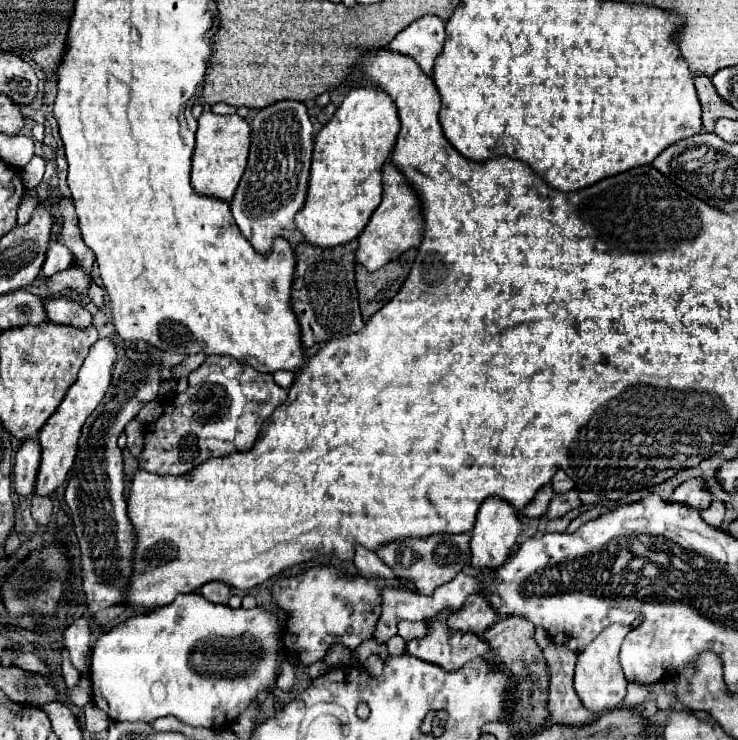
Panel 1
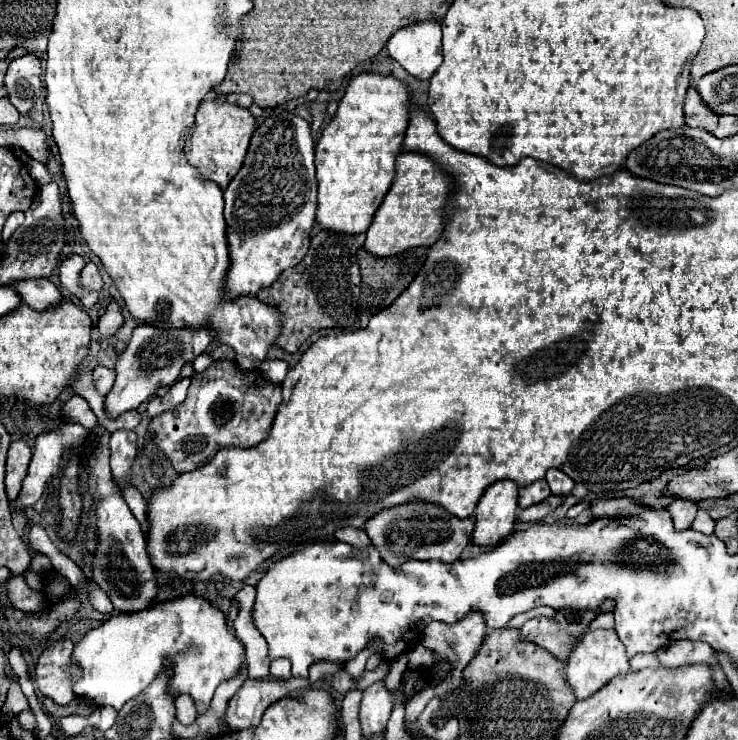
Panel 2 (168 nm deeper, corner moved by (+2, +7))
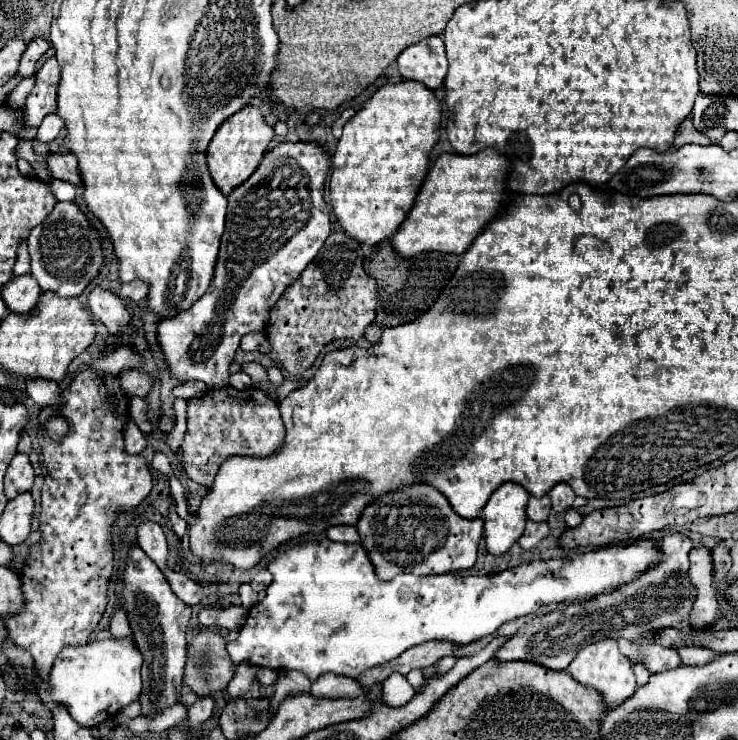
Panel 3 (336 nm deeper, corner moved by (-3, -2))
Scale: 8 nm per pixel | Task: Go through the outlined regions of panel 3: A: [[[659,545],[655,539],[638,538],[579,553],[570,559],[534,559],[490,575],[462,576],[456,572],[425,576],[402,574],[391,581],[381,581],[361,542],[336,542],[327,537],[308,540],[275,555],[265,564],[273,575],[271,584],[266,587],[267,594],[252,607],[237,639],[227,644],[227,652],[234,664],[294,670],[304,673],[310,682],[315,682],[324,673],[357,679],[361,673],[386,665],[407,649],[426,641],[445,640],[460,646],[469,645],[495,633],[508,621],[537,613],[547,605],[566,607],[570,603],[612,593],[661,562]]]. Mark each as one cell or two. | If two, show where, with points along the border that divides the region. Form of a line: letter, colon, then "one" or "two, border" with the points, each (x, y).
A: one

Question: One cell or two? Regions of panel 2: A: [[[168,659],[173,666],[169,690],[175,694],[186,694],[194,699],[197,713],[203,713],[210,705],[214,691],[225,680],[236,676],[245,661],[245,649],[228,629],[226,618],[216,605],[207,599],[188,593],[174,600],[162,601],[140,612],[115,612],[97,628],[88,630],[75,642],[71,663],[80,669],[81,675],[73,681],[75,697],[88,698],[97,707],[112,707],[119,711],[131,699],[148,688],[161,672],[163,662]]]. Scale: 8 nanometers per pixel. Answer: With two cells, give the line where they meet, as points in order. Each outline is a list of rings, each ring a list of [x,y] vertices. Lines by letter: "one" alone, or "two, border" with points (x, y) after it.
A: one

